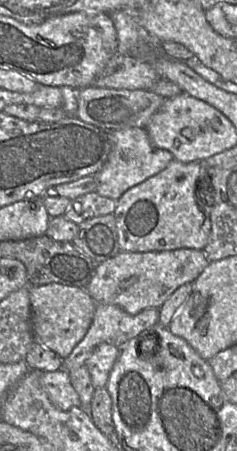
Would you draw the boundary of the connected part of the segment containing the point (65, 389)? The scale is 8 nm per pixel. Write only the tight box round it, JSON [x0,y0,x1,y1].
[39,369,81,411]

